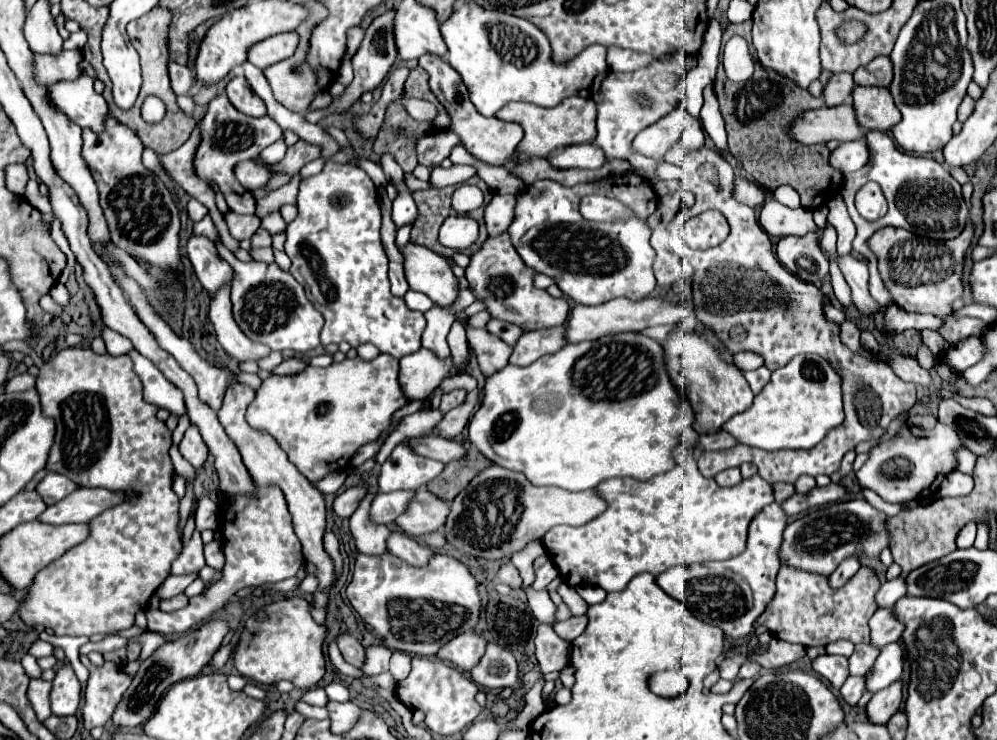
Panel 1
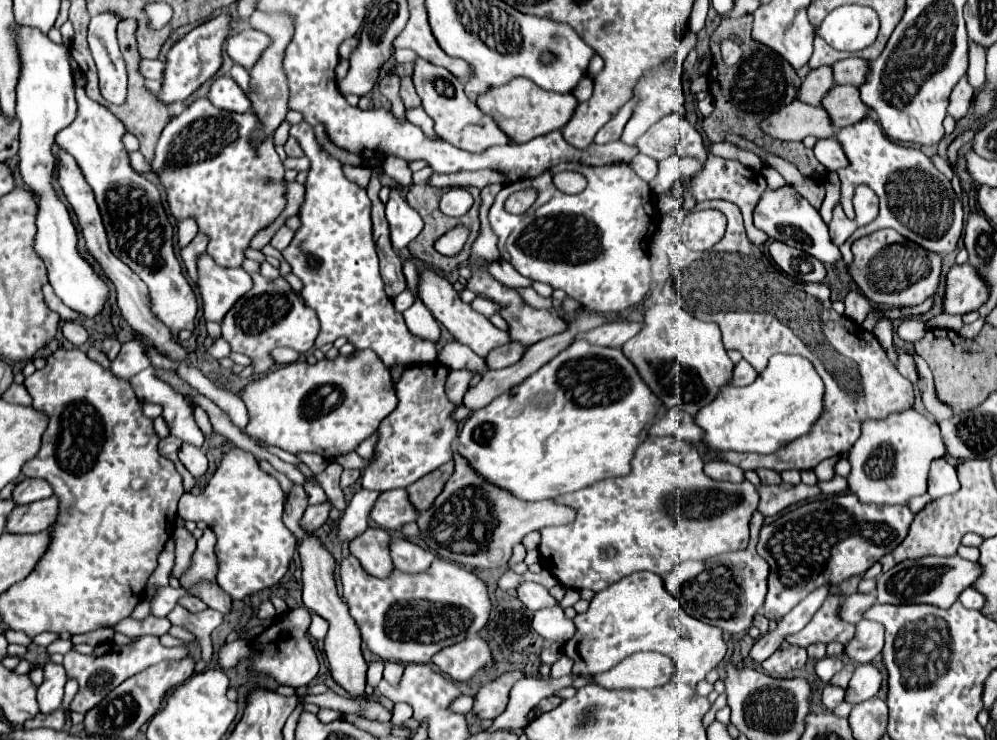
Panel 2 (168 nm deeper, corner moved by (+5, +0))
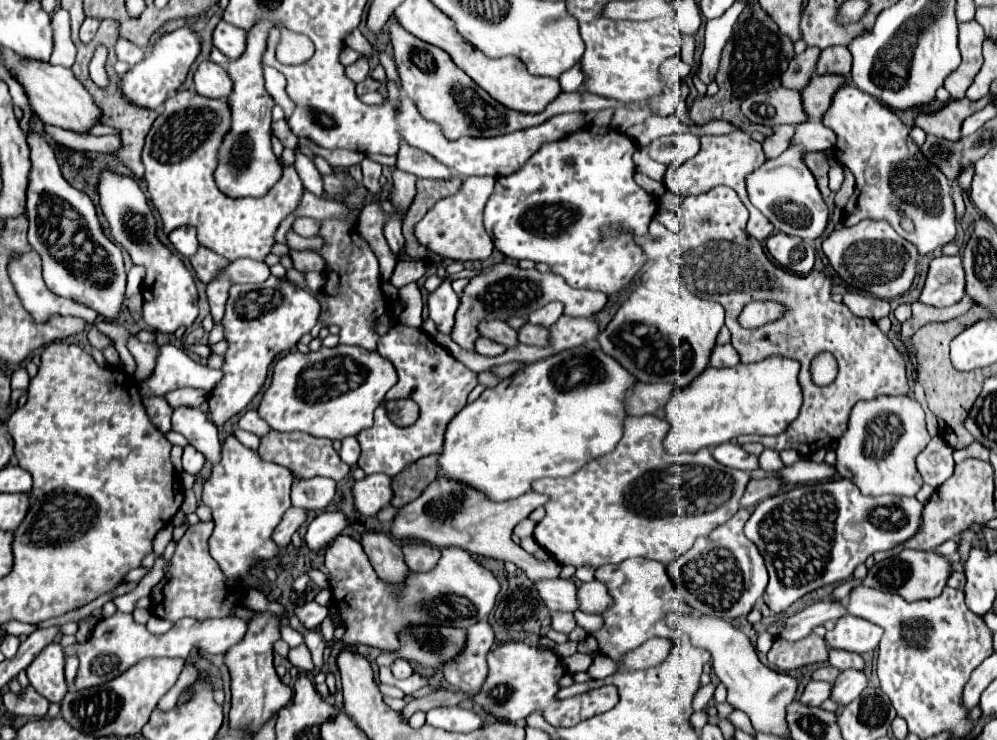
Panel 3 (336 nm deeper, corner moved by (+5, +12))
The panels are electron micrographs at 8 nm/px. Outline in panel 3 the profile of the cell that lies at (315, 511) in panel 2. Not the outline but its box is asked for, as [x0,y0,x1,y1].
[274,507,308,547]

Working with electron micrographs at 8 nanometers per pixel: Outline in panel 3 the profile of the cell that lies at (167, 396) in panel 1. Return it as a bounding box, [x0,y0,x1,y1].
[172,407,222,463]

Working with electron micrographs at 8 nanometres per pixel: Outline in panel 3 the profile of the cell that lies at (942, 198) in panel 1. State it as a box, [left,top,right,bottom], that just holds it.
[824,83,956,255]

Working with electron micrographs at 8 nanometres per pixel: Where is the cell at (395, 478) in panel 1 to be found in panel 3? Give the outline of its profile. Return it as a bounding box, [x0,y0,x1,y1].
[356,325,478,477]

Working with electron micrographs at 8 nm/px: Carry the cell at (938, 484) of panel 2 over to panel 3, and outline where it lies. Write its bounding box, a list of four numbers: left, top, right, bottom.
[916,437,954,489]

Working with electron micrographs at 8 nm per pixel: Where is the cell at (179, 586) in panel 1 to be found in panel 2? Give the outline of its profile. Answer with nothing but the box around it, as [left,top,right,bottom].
[172,525,196,577]

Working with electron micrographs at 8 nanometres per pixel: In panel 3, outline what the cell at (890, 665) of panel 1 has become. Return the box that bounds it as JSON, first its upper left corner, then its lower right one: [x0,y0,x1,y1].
[830,669,868,705]

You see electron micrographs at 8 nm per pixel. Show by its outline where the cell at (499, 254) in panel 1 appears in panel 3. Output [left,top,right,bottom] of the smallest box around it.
[518,323,548,345]

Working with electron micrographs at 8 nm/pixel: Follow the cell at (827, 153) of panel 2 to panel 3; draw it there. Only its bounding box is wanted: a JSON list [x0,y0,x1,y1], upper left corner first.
[746,121,836,241]

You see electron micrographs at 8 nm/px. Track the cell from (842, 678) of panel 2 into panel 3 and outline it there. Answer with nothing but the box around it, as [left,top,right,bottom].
[812,665,840,683]

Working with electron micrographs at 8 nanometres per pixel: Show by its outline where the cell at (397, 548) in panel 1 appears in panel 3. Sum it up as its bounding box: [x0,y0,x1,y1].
[402,541,440,571]

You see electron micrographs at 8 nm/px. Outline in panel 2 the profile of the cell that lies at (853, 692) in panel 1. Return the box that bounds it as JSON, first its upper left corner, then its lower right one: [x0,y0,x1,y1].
[822,683,844,711]

